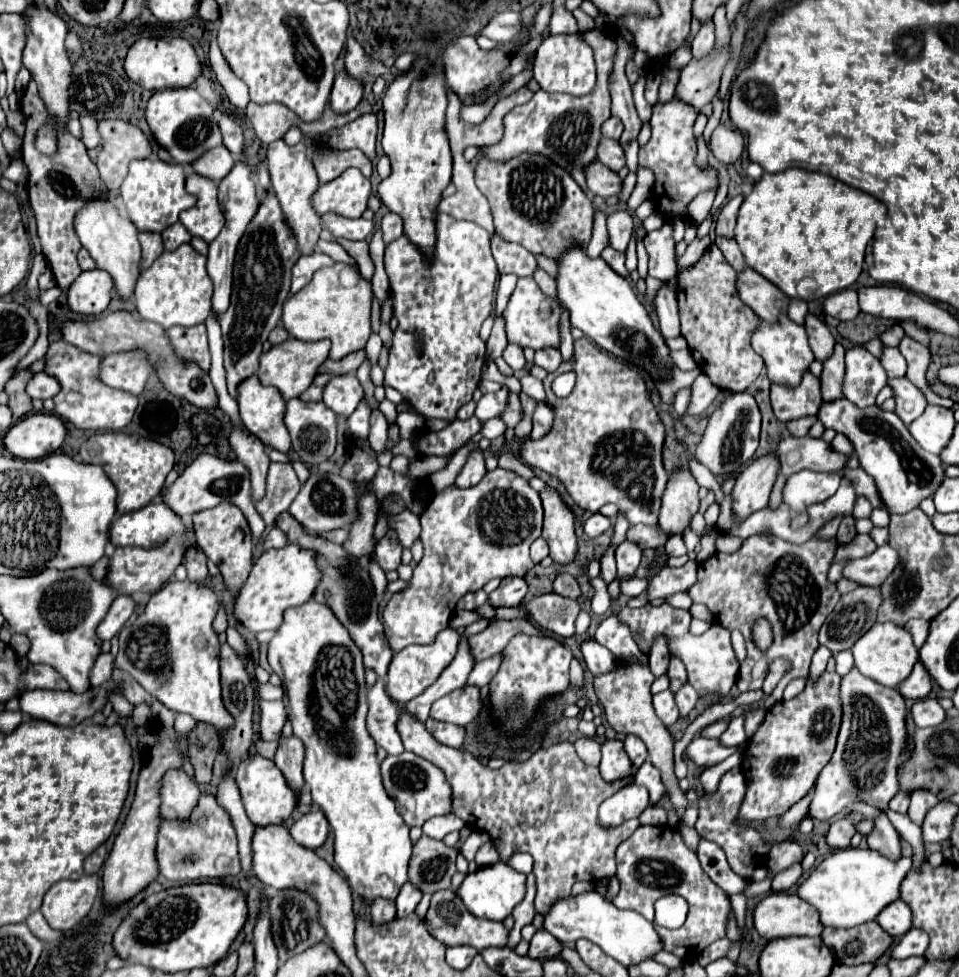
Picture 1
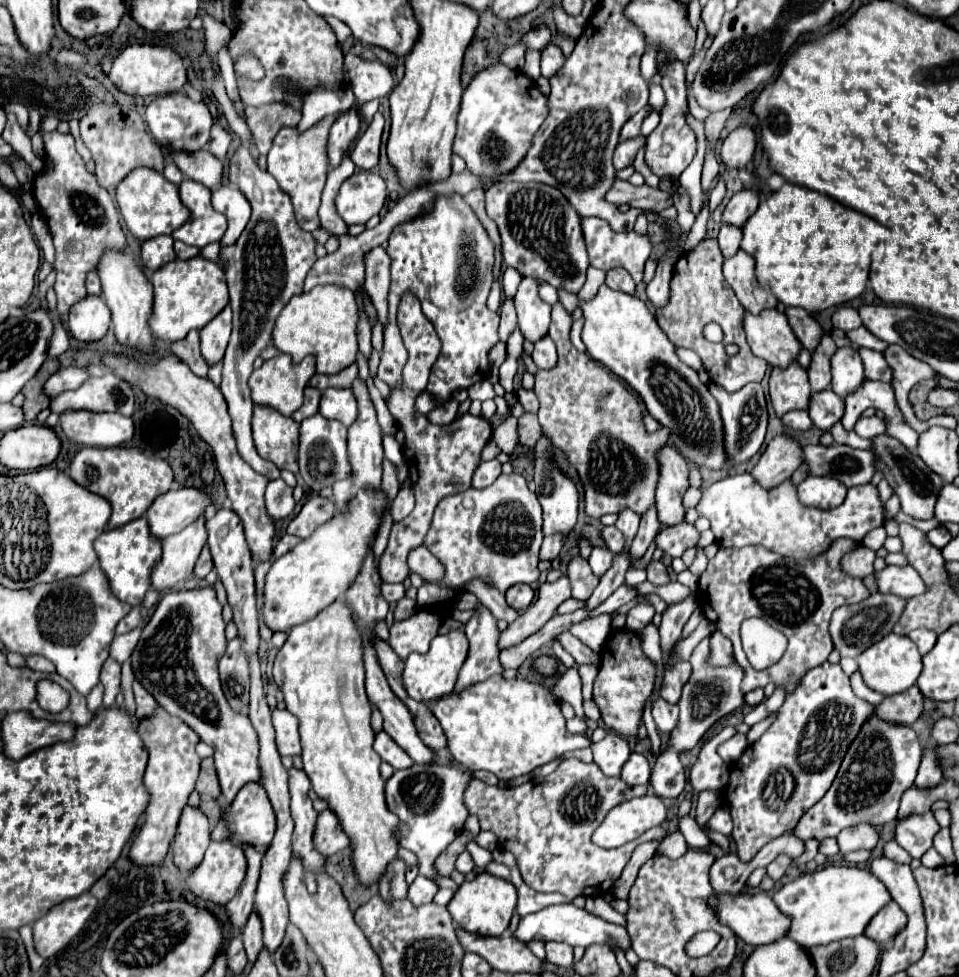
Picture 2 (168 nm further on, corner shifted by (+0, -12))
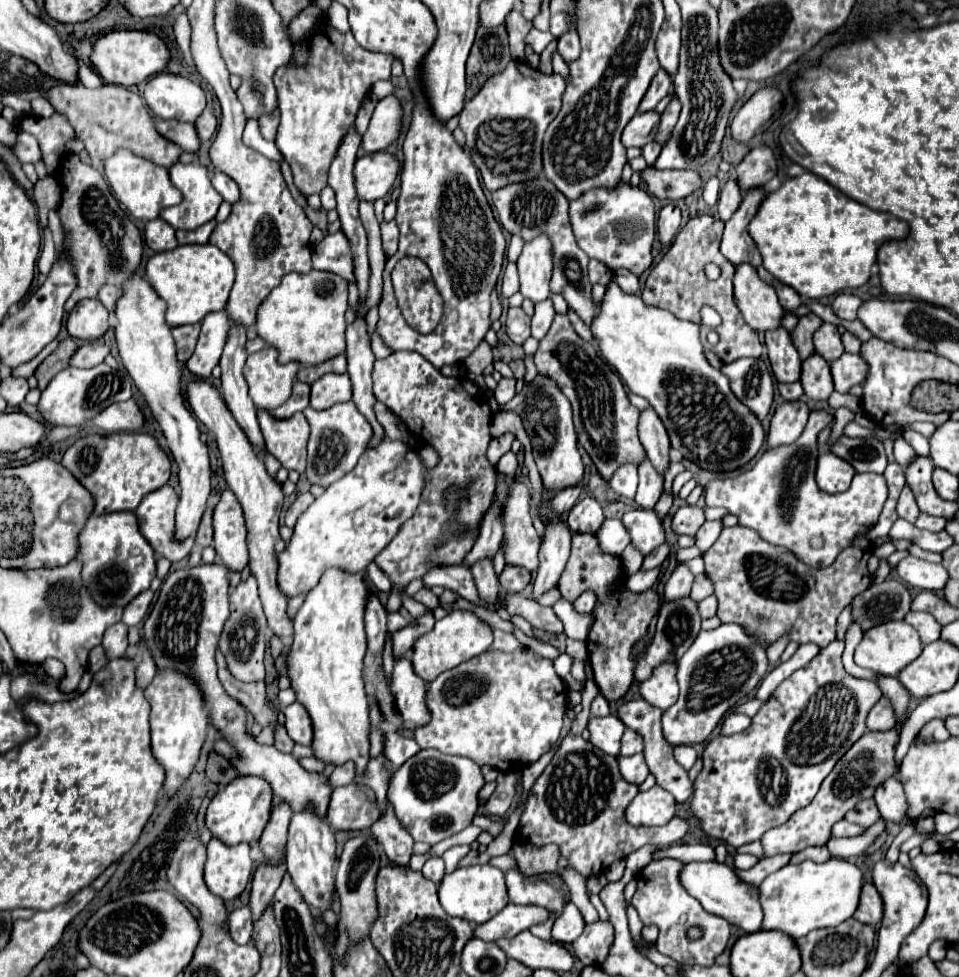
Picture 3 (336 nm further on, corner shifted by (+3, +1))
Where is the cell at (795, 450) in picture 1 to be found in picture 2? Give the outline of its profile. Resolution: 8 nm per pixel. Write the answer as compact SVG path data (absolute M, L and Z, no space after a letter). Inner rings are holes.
M807 445L803 451L803 463L807 465L807 475L833 477L847 487L869 483L875 475L873 453L853 449L849 445Z

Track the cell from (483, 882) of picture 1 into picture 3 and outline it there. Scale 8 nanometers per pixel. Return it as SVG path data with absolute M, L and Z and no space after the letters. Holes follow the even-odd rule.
M490 864L458 868L452 874L446 874L446 878L440 882L438 898L440 898L442 908L450 916L456 916L456 918L462 918L462 920L468 920L474 924L484 924L508 904L504 872L500 872L498 868L494 868Z

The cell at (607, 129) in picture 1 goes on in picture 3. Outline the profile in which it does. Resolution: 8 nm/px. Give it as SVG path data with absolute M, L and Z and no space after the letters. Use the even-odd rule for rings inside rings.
M660 68L660 70L656 72L656 76L654 76L654 80L652 80L648 92L646 92L646 96L642 98L642 106L640 106L638 112L654 110L656 104L658 104L666 94L670 94L670 88L672 88L672 76L670 76L666 70Z

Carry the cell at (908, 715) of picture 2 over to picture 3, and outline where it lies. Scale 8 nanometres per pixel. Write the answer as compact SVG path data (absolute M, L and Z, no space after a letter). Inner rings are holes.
M882 696L868 712L866 726L872 732L884 732L884 730L892 730L894 724L896 724L896 718L894 718L894 710L890 710L890 700Z

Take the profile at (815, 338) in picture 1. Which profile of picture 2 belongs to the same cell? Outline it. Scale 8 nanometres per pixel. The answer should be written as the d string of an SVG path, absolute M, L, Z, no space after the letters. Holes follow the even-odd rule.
M787 307L785 315L787 315L789 325L793 327L797 339L803 343L803 347L809 353L813 353L817 349L817 345L821 343L821 337L823 337L821 325L805 309L799 309L799 307Z

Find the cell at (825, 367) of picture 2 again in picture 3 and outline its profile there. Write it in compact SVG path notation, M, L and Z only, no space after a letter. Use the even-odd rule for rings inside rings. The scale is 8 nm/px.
M806 314L806 316L800 316L798 318L798 324L796 328L790 332L792 336L792 342L800 354L800 358L808 358L812 352L814 352L814 344L812 344L812 334L814 330L822 324L822 320L816 316L816 314Z

